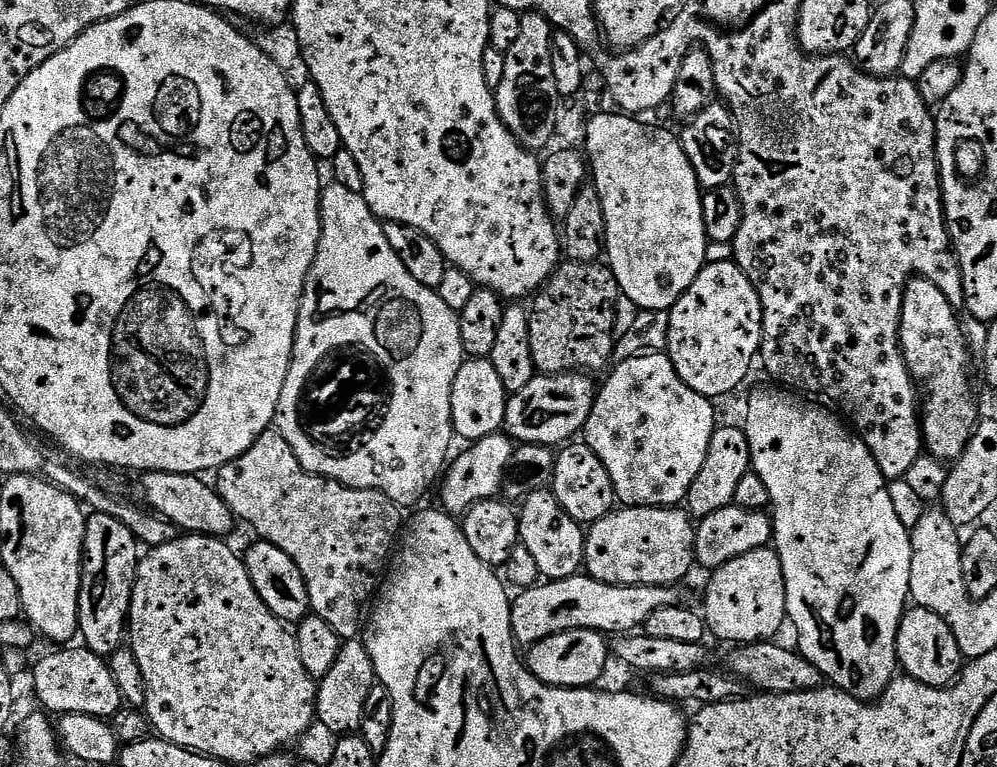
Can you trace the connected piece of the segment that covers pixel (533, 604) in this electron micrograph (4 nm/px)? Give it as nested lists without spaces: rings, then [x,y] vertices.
[[[587,574],[540,582],[533,588],[523,589],[520,597],[512,600],[512,632],[520,646],[538,644],[575,628],[592,628],[605,634],[632,634],[643,629],[656,610],[679,605],[680,590],[676,586],[607,584]]]

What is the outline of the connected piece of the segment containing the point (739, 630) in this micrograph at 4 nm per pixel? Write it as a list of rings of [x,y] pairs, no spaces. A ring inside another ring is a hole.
[[[771,547],[759,548],[750,554],[742,554],[711,573],[712,581],[704,592],[702,615],[707,631],[720,640],[729,640],[729,645],[743,646],[771,641],[779,634],[788,615],[786,610],[786,582],[782,574],[780,555]]]

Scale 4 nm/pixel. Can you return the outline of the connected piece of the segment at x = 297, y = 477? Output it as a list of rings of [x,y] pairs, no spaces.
[[[274,430],[263,432],[250,446],[250,450],[246,450],[246,454],[222,465],[215,476],[214,487],[226,506],[230,506],[237,521],[244,523],[245,520],[257,532],[255,535],[259,539],[268,540],[278,546],[278,550],[286,550],[286,554],[294,558],[294,566],[298,566],[298,570],[302,570],[302,578],[306,578],[312,612],[318,618],[330,622],[341,641],[357,639],[363,633],[382,577],[389,567],[394,545],[402,532],[400,505],[381,492],[342,486],[336,480],[318,478],[302,470],[286,438]]]

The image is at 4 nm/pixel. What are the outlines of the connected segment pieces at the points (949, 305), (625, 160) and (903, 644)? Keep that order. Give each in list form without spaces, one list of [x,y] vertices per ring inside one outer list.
[[[912,278],[905,284],[900,315],[900,349],[908,373],[922,389],[920,430],[924,447],[927,455],[941,462],[959,459],[978,423],[972,380],[968,377],[970,343],[965,325],[960,325],[955,311],[952,301],[934,286],[934,282]]]
[[[600,112],[588,120],[584,128],[583,151],[590,169],[590,180],[594,185],[598,198],[602,198],[602,214],[606,214],[606,264],[611,268],[614,278],[618,282],[623,299],[634,302],[637,309],[643,311],[664,311],[667,312],[682,298],[682,294],[692,285],[694,278],[703,270],[707,261],[707,248],[709,246],[708,235],[706,234],[706,222],[702,218],[702,202],[704,192],[701,189],[698,178],[694,174],[694,166],[690,166],[690,158],[686,158],[686,150],[681,137],[664,128],[655,128],[652,124],[643,124],[643,119],[632,114],[615,114],[611,116],[608,112]]]
[[[912,606],[905,611],[896,635],[896,658],[907,675],[931,688],[949,687],[962,672],[962,657],[950,626],[946,626],[938,614],[925,608]]]

